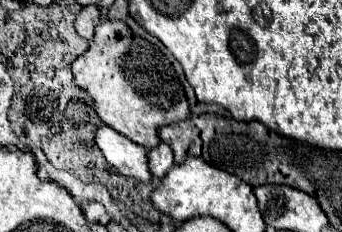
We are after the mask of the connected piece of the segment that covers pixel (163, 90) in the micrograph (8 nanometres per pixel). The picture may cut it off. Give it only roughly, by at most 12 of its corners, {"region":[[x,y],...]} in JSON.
{"region":[[103,20],[73,76],[147,150],[189,118],[167,56]]}

